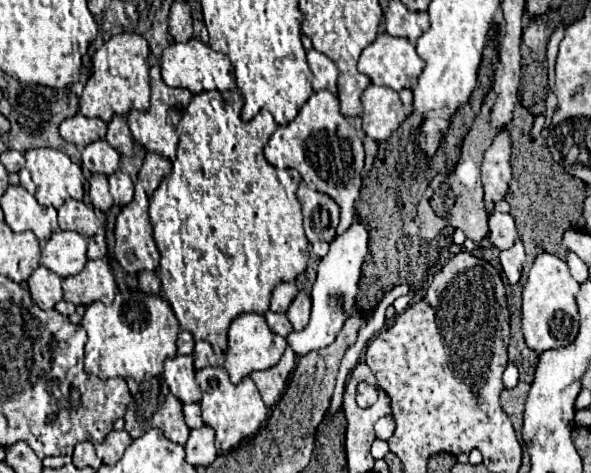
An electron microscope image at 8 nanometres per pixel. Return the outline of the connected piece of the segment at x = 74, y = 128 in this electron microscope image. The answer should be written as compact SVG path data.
M76 114L60 124L60 136L70 144L88 146L106 136L106 122L100 118L86 118Z

